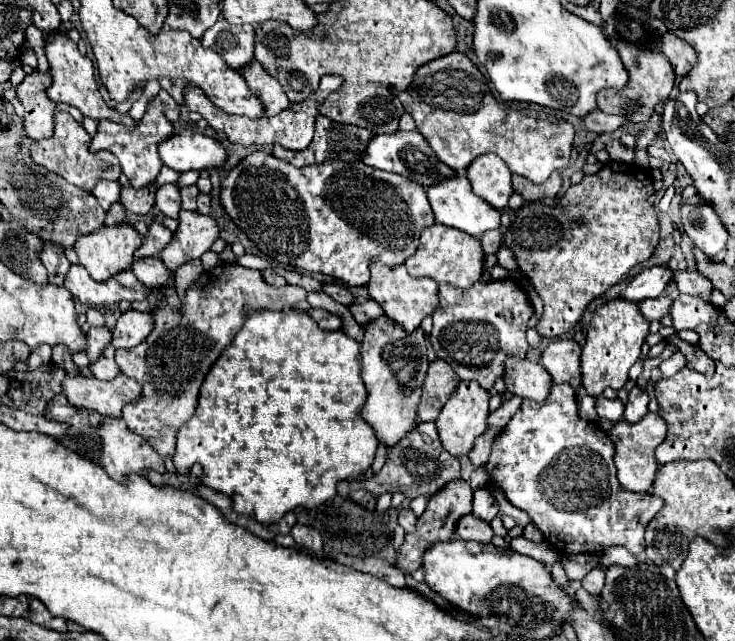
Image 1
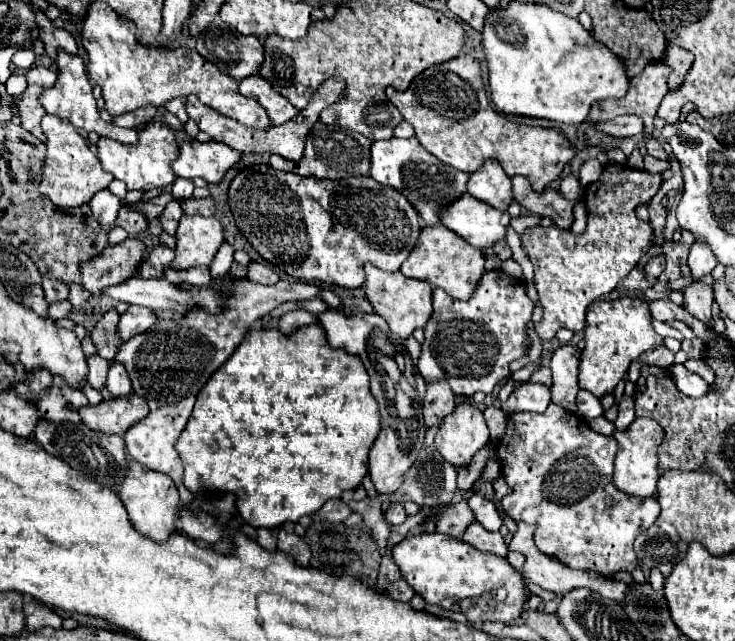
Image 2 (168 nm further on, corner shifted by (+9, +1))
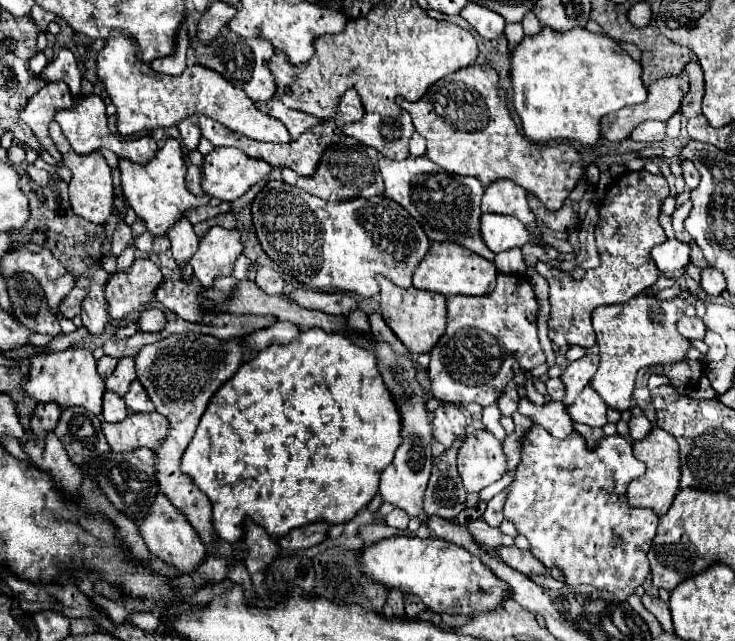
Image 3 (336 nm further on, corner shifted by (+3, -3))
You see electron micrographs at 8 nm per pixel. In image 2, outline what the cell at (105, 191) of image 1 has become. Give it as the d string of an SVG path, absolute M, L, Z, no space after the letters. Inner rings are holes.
M102 190L100 194L96 194L92 198L92 214L94 218L100 222L104 232L110 232L114 228L114 222L118 218L118 210L122 208L122 200L114 194L110 194L108 190Z

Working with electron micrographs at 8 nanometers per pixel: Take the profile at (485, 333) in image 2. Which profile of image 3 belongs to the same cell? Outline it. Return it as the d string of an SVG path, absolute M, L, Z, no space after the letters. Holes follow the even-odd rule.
M498 274L498 282L492 294L486 296L450 296L446 298L448 308L448 326L444 336L436 342L430 350L430 366L428 366L428 380L430 392L434 398L450 404L472 404L478 402L480 406L492 406L502 396L504 386L512 380L514 362L520 364L522 370L532 370L538 364L544 364L544 352L538 340L536 316L538 316L538 300L524 276L518 274Z

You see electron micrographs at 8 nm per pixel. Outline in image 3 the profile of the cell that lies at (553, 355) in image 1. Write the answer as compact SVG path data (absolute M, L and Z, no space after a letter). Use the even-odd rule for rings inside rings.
M588 352L580 360L570 362L568 368L562 372L562 382L564 382L564 388L566 388L566 396L564 396L566 406L570 406L574 402L574 398L584 390L584 386L594 376L594 372L598 368L596 356L598 356L596 352Z

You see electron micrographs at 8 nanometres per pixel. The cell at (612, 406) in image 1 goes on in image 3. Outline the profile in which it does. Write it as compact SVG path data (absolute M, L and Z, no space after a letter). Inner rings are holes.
M586 386L580 392L580 396L576 398L576 402L568 408L572 420L588 424L588 426L604 426L608 422L606 410L608 410L608 406L602 402L602 398L590 386Z

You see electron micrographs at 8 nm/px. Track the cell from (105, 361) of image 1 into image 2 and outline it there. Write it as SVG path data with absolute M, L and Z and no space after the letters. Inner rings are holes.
M110 364L110 372L108 372L108 384L106 388L112 392L112 396L128 396L132 394L132 382L128 378L128 372L124 370L124 366L120 364Z

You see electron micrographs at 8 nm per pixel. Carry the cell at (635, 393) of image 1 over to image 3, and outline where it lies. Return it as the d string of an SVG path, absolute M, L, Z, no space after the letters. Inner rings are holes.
M636 406L636 408L632 408L632 418L628 420L628 428L630 428L630 438L632 440L640 440L640 438L644 438L650 432L652 424L644 416L644 412Z

